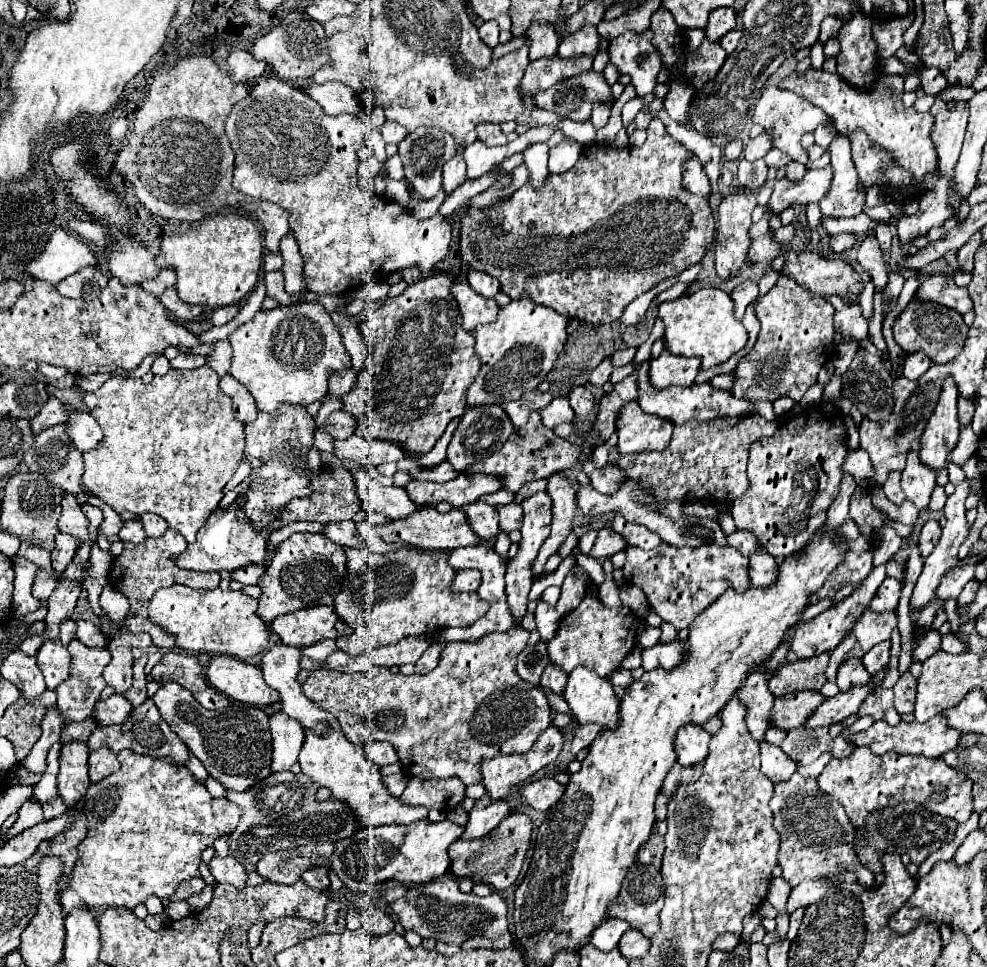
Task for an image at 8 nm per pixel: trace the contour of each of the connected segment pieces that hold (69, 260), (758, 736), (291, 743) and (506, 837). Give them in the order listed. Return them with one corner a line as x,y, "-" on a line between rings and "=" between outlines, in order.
56,229
40,257
36,257
26,271
34,279
44,279
58,285
72,273
78,273
84,267
98,267
98,263
100,259
88,243
66,229
=
752,671
744,687
740,689
740,697
748,707
748,715
746,715
748,731
754,741
762,741
764,733
772,727
770,715
774,707
774,695
768,689
766,673
=
280,711
270,717
270,733
274,745
272,771
290,771
304,743
304,729
=
514,811
488,837
484,837
484,839
472,839
472,841
464,841
464,839
454,841
450,845
450,849
448,849
450,859
452,859
450,871
456,877
468,877
470,871
468,871
466,861
472,855
482,853
482,883
492,885
498,891
500,889
508,889
516,881
516,877
520,873
524,855
526,855
528,845
530,845
530,833
532,833
532,819
524,811

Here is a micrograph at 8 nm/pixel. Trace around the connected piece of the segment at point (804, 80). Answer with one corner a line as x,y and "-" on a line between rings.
808,69
802,75
790,73
786,79
780,81
780,87
794,91
796,95
826,111
826,115
834,119
838,133
850,135
856,131
864,131
870,143
890,153
890,157
898,161
898,165
902,165
904,171
912,173
910,181
914,183
910,185
918,195
924,195
930,189
934,189
934,183
938,181
938,153
932,141
934,119
930,113
916,113
912,107
904,107
904,83
900,75
884,75
874,83
874,87
860,89
852,87
838,75
824,73
822,69

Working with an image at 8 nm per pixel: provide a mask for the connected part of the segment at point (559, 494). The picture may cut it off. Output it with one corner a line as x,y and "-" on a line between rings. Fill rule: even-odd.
558,473
548,477
548,495
552,497
552,533
550,537
542,543
542,549
538,551
538,557
532,563
532,573
538,575
544,571
544,563
548,557
556,553
556,549
566,541
570,529
572,529
572,519
574,519
574,489
566,479
560,479

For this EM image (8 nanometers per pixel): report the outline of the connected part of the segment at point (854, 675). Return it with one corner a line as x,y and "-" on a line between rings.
858,657
846,659
836,675
836,685
840,687
840,691
850,689
850,685
866,685
866,681
870,681
870,673
864,669

